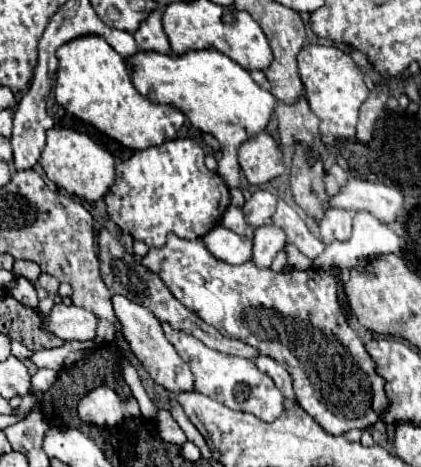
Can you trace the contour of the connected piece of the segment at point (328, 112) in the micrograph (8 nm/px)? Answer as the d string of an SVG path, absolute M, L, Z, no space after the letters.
M310 45L298 55L298 71L304 83L306 101L310 109L320 119L320 139L328 149L336 149L338 139L350 139L356 135L358 109L368 99L368 87L364 85L360 67L336 47Z

